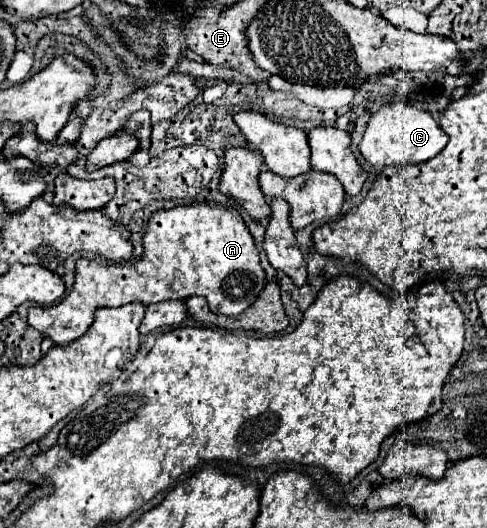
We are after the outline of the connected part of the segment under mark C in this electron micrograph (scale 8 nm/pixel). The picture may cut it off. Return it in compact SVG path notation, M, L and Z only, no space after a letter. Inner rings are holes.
M392 102L382 106L376 114L372 114L368 128L364 132L364 138L360 142L360 152L364 160L378 170L384 170L386 166L394 164L420 164L444 150L448 142L448 136L442 132L442 128L434 122L430 112L418 110L406 102Z

